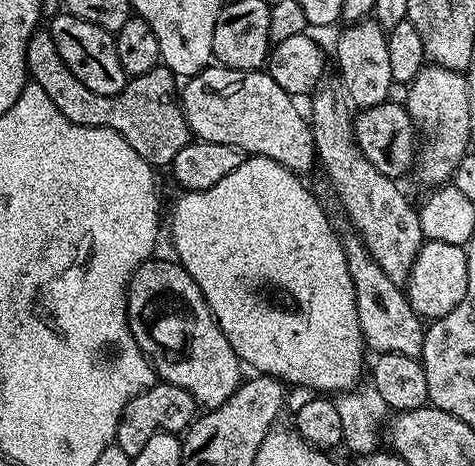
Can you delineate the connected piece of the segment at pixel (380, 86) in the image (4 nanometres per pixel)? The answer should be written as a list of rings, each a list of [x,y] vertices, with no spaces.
[[[374,19],[353,21],[343,28],[347,29],[341,30],[335,41],[335,61],[339,64],[339,77],[343,80],[342,92],[349,101],[351,96],[350,104],[359,109],[379,105],[388,100],[390,93],[387,92],[393,88],[393,67],[389,64],[387,34]]]

